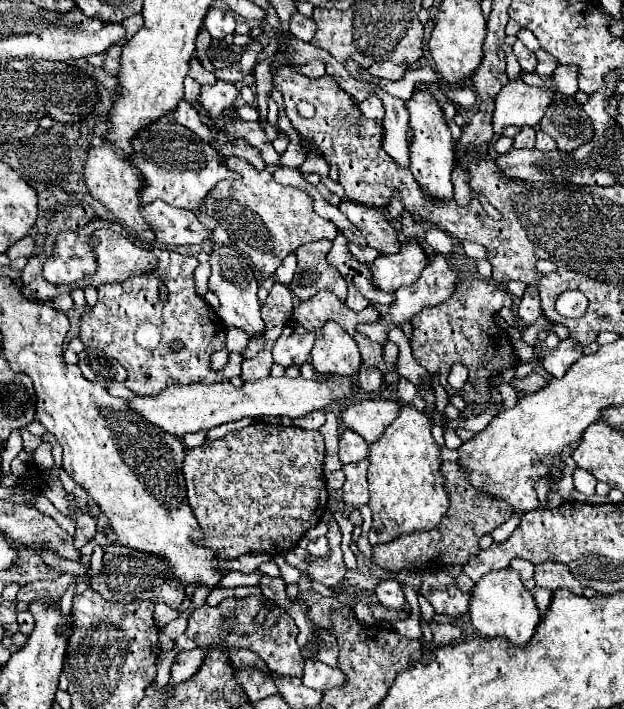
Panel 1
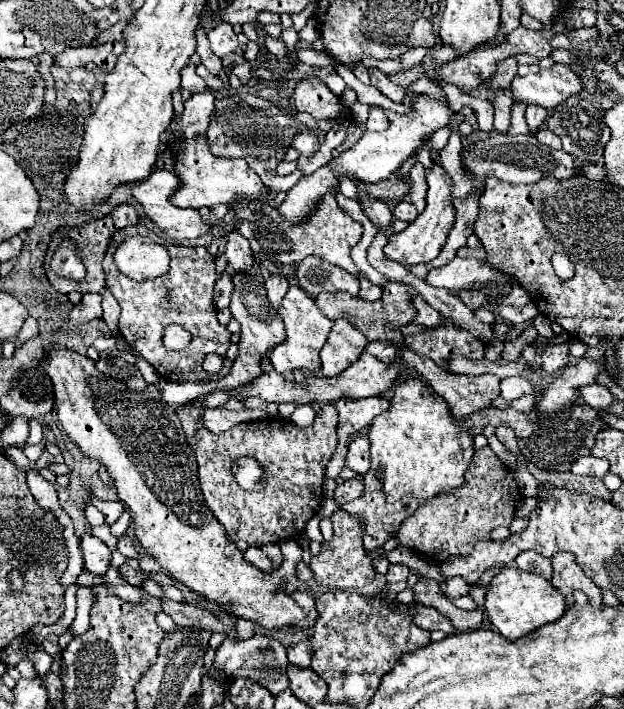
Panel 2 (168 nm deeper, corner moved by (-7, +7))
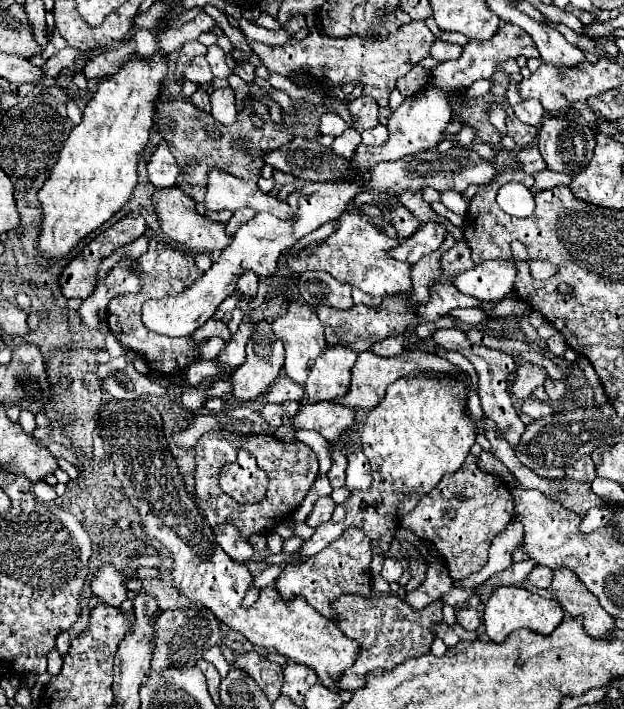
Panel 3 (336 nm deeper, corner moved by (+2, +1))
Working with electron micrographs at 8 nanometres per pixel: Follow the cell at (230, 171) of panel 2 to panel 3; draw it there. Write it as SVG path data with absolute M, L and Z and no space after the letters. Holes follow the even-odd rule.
M209 171L207 193L205 193L205 209L207 211L237 211L241 207L253 207L255 211L269 211L279 219L291 219L293 213L285 201L263 193L255 181L237 179L227 171Z

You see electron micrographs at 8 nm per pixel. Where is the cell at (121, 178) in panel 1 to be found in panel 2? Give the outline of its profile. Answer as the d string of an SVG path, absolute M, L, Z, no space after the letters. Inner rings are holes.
M152 171L152 175L138 183L138 185L132 185L132 193L134 197L138 199L138 203L142 205L144 213L150 217L152 223L156 223L160 227L160 231L164 231L170 239L178 239L178 241L184 241L184 239L196 239L196 237L202 237L206 233L212 231L212 225L200 215L198 209L180 209L176 205L170 203L170 197L180 189L180 179L176 177L176 173L172 171Z

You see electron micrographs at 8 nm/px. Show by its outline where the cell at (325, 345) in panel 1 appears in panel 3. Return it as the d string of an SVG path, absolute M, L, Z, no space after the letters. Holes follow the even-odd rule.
M327 345L327 349L315 359L305 393L311 401L333 401L347 393L351 367L355 365L357 353L341 345Z

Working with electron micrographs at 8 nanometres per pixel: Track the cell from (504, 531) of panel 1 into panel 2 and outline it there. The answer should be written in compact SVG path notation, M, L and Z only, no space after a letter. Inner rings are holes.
M526 497L526 499L522 499L522 501L518 503L516 517L528 517L528 515L536 509L536 503L538 503L538 499L534 499L534 497Z

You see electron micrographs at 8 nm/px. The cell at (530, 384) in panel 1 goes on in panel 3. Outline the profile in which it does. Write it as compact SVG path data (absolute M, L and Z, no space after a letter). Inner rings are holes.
M405 349L399 357L377 357L371 351L363 351L357 357L357 363L351 369L351 385L349 391L341 397L335 399L337 403L345 405L345 407L357 407L357 409L373 409L383 397L385 397L385 389L395 383L399 377L405 375L415 375L415 373L423 373L423 375L463 375L459 365L453 365L451 361L447 361L445 357L439 357L435 353L425 353L425 351L411 351Z

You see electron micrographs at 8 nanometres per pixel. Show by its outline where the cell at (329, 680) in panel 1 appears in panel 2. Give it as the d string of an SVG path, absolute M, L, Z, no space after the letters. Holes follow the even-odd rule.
M308 639L300 641L298 645L288 647L288 661L294 663L294 665L308 667L308 665L310 665L310 657L312 657L312 651L310 651L310 643L308 643Z

